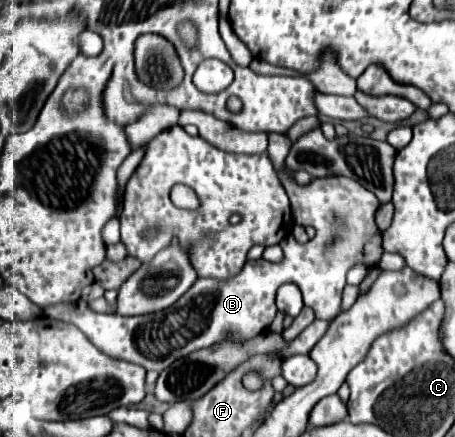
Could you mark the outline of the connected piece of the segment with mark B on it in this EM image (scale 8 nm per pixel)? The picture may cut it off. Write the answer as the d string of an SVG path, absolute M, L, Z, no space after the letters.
M280 174L280 180L292 204L294 222L311 225L311 219L320 219L316 236L312 240L308 240L306 244L288 242L288 246L284 246L284 262L272 264L262 258L247 260L244 268L228 280L198 278L182 296L182 300L178 300L178 304L146 316L98 314L92 312L86 302L50 306L44 310L46 316L60 318L78 326L106 356L134 362L144 366L146 370L156 372L162 372L178 358L226 340L228 332L232 332L240 340L258 336L272 324L277 313L276 290L286 282L294 282L299 286L304 305L314 308L316 318L328 322L334 320L340 314L346 272L358 262L362 262L364 266L380 262L382 236L374 222L374 214L380 202L370 190L346 176L318 178L312 180L306 188L298 188L298 184L294 184L286 174Z

